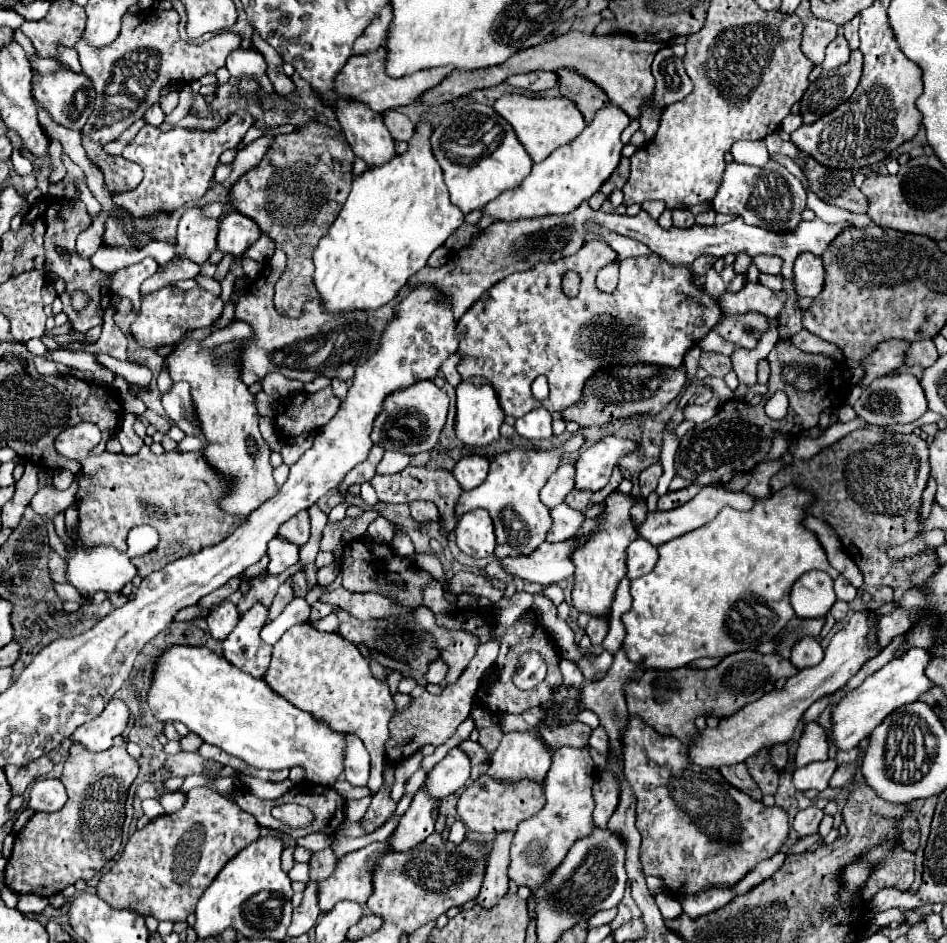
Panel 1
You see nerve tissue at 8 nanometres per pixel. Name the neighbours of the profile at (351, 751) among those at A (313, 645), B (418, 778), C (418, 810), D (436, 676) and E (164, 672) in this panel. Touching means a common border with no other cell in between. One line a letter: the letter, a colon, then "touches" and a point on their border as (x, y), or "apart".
A: touches (367, 752)
B: apart
C: apart
D: apart
E: touches (343, 753)

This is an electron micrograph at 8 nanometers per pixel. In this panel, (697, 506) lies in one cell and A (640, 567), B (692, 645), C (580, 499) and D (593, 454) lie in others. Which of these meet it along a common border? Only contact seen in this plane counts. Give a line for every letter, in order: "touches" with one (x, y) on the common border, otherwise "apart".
A: touches (649, 541)
B: touches (709, 521)
C: apart
D: apart

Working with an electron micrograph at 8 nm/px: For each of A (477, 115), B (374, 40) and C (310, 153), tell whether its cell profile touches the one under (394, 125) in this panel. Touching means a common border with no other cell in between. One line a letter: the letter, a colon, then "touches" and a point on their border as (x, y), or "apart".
A: apart
B: apart
C: apart

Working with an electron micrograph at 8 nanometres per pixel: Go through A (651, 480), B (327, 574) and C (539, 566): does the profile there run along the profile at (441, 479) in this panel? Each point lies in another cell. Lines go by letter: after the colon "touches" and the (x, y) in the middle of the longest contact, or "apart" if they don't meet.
A: apart
B: apart
C: apart

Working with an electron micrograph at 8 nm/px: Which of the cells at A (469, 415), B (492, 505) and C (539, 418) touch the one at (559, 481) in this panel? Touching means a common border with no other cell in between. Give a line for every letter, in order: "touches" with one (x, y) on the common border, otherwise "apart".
A: apart
B: touches (543, 487)
C: apart

